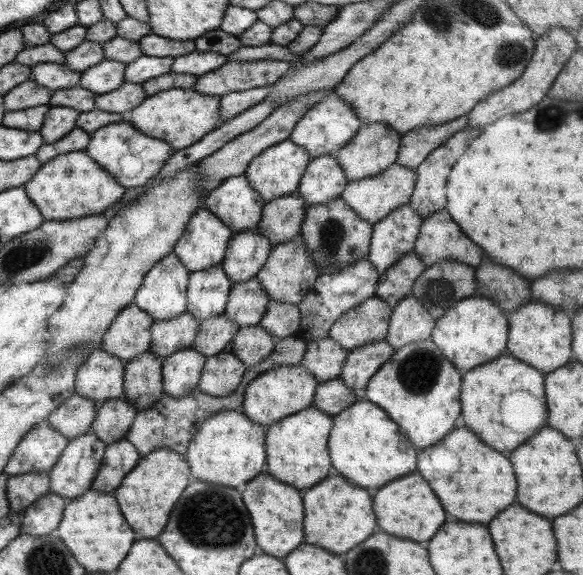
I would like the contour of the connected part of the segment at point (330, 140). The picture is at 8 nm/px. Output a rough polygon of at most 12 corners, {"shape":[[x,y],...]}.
{"shape":[[329,93],[303,113],[288,139],[312,159],[335,154],[359,127]]}

